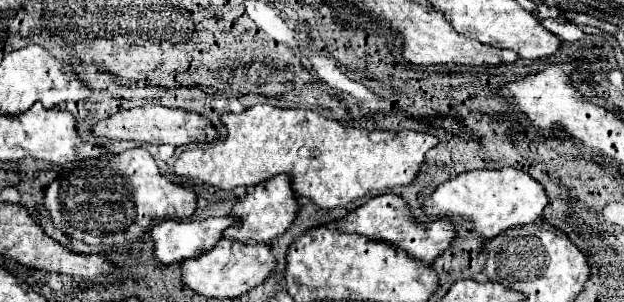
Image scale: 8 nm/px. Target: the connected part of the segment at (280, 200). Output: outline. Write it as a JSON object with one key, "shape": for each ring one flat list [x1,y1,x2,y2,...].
{"shape":[[275,175,265,183,255,185,245,197,243,201,239,201,233,207,231,217,235,217,235,239,237,241,273,241,275,237,283,235,289,225,295,221,299,211,299,203,297,197,291,189,291,177,287,175]]}

